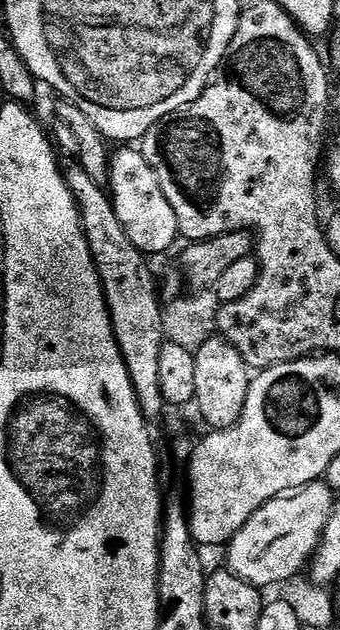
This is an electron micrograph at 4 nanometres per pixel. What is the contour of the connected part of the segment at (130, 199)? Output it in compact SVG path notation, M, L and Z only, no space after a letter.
M122 147L119 149L122 150L119 153L117 150L110 158L110 180L108 182L108 194L114 204L116 218L123 225L128 239L142 254L166 253L173 247L174 240L179 240L180 237L176 211L172 211L172 203L168 203L168 199L164 199L164 191L160 191L160 179L156 179L152 167L148 167L141 148Z

